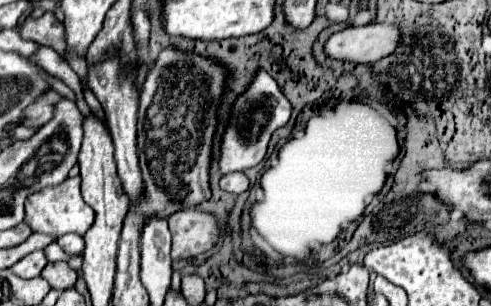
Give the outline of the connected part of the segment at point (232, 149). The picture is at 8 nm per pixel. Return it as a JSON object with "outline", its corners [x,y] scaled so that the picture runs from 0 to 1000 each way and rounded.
{"outline":[[[538,229],[521,242],[501,307],[493,307],[477,346],[473,399],[456,438],[452,464],[452,516],[448,516],[448,556],[456,569],[464,562],[489,562],[505,556],[521,536],[530,536],[542,510],[542,484],[550,464],[550,444],[558,425],[574,418],[591,386],[591,333],[582,333],[582,314]]]}

